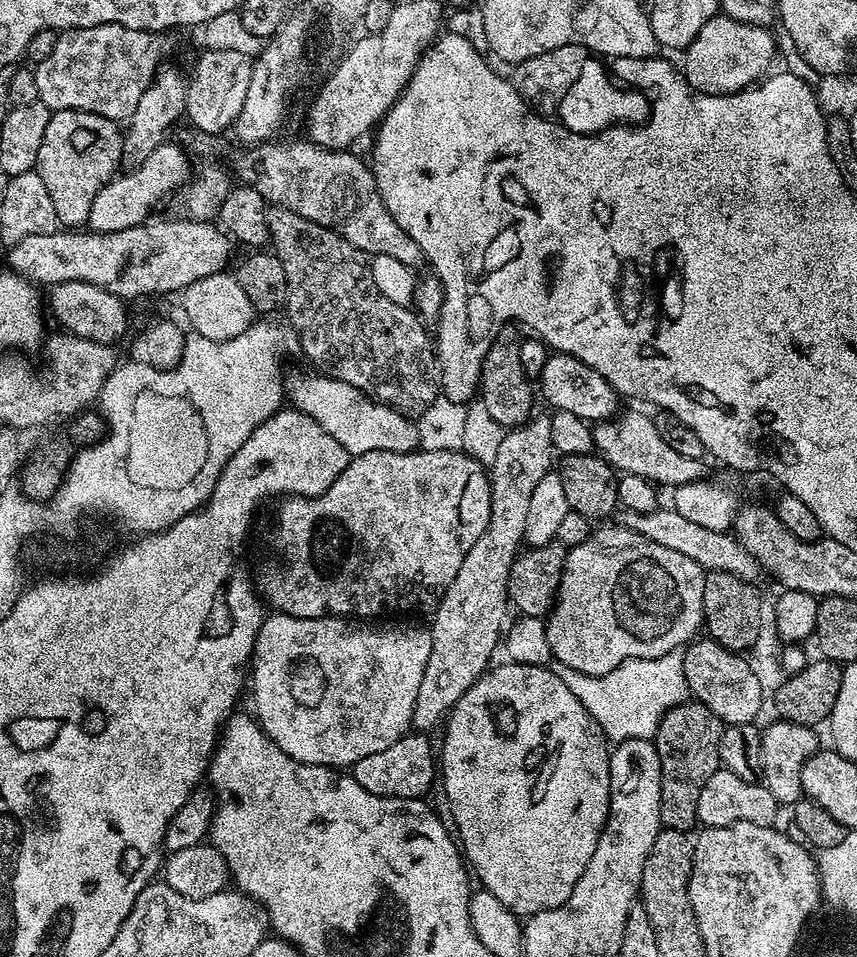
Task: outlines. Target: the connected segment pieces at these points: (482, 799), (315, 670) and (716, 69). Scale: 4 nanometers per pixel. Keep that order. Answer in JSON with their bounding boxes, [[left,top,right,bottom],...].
[[438,662,610,918],[250,614,432,770],[688,14,776,96]]

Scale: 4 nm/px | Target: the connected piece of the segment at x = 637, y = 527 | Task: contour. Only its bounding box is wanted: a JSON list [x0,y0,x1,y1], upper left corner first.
[619,506,762,582]

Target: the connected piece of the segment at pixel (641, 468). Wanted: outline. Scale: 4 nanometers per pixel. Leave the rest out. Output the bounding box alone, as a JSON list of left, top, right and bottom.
[591,411,705,484]

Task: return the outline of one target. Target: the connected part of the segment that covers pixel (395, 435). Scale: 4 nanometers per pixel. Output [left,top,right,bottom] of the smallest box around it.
[286,375,419,456]

